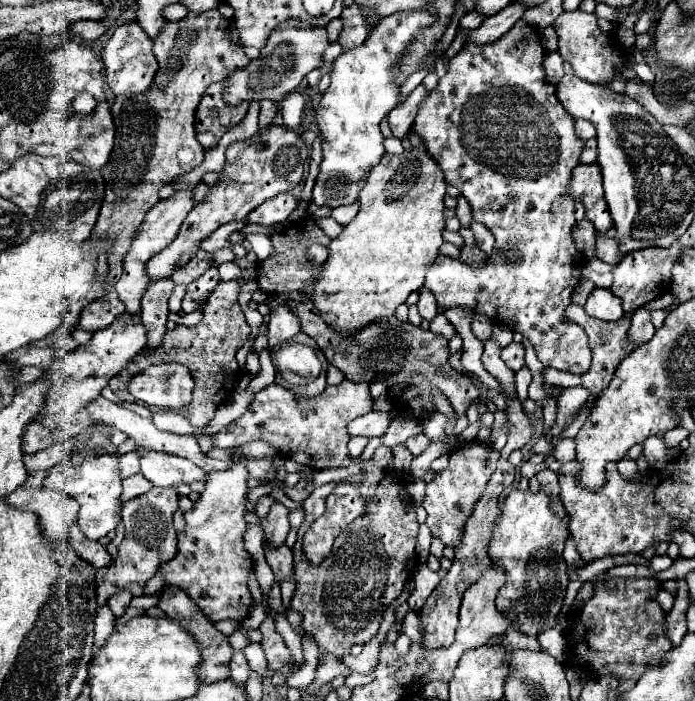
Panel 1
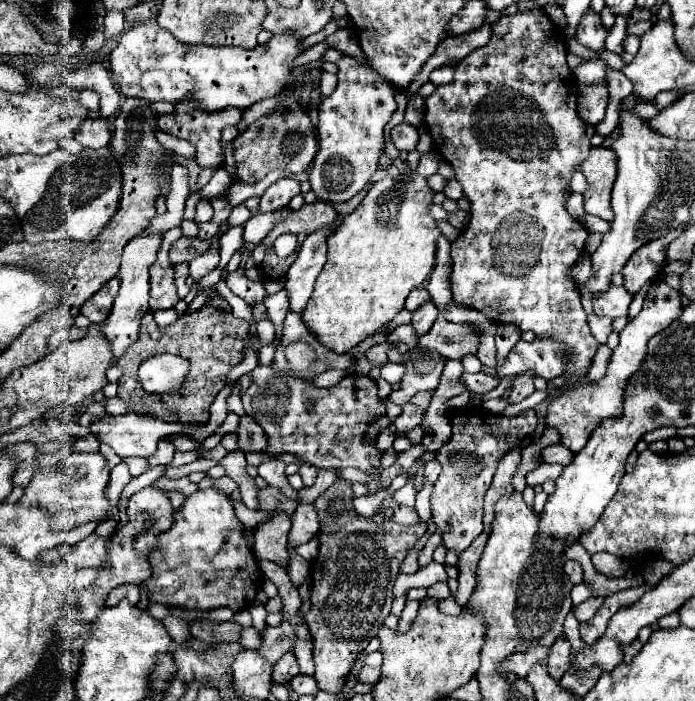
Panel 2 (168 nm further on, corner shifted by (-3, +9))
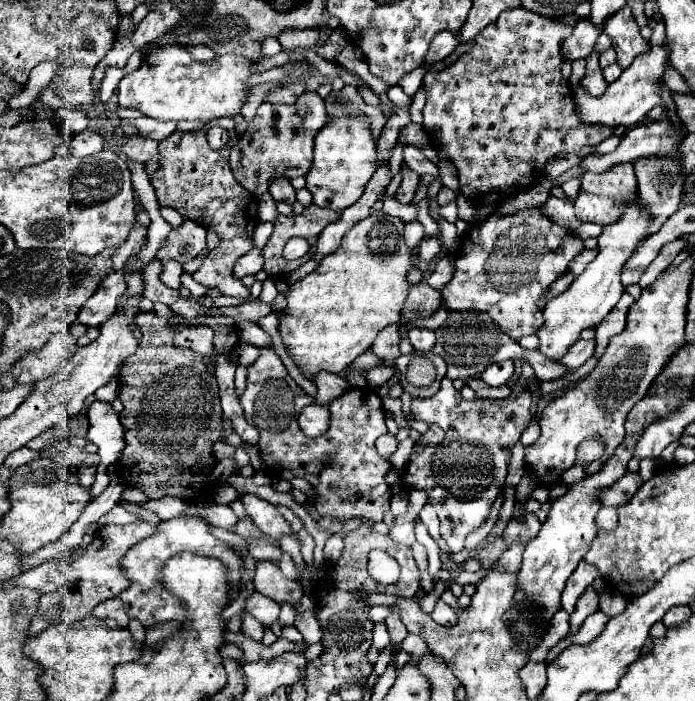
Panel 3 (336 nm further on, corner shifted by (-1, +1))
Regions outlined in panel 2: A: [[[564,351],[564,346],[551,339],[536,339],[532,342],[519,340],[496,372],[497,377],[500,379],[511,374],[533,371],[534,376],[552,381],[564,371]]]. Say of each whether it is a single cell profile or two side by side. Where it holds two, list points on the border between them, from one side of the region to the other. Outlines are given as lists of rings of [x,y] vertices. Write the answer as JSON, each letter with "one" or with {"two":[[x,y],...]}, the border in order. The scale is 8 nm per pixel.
{"A":"one"}

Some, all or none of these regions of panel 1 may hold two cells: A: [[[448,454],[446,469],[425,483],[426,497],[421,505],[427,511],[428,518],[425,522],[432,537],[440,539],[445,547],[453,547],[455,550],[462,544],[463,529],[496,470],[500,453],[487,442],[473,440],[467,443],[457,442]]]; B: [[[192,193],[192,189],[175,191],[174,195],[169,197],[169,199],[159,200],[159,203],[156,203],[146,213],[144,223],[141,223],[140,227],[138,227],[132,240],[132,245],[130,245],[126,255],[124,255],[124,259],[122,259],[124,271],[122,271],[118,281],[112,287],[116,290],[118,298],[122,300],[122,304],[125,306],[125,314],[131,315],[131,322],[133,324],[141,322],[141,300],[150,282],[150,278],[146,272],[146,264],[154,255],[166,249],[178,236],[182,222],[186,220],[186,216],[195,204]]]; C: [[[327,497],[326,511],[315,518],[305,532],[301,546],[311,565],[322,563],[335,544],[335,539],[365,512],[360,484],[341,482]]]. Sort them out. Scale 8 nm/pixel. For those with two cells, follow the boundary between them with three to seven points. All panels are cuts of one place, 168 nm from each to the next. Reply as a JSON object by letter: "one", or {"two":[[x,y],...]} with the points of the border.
{"A":"one","B":"one","C":"one"}

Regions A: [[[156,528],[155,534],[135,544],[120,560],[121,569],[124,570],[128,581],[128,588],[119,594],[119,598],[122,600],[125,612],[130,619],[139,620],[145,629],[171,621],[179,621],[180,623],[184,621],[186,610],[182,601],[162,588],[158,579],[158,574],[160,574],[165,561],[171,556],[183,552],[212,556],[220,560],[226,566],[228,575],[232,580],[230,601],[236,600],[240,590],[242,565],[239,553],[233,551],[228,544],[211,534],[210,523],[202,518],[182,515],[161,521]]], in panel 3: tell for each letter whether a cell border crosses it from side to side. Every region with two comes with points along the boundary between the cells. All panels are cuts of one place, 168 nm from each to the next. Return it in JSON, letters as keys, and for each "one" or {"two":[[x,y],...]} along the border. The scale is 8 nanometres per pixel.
{"A":"one"}

